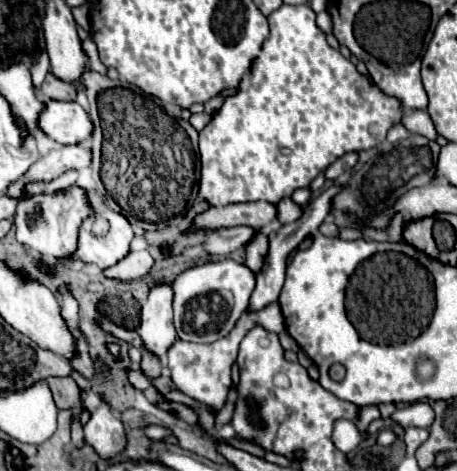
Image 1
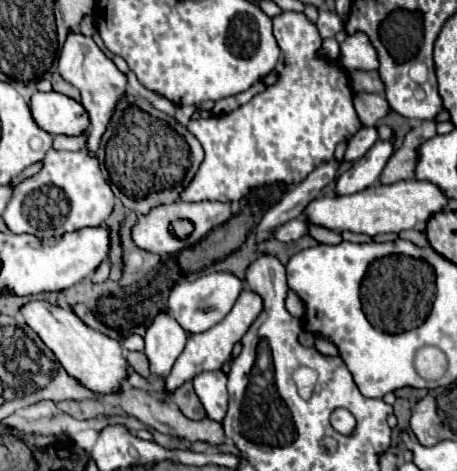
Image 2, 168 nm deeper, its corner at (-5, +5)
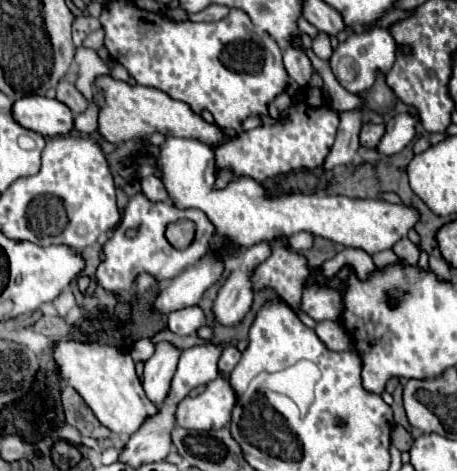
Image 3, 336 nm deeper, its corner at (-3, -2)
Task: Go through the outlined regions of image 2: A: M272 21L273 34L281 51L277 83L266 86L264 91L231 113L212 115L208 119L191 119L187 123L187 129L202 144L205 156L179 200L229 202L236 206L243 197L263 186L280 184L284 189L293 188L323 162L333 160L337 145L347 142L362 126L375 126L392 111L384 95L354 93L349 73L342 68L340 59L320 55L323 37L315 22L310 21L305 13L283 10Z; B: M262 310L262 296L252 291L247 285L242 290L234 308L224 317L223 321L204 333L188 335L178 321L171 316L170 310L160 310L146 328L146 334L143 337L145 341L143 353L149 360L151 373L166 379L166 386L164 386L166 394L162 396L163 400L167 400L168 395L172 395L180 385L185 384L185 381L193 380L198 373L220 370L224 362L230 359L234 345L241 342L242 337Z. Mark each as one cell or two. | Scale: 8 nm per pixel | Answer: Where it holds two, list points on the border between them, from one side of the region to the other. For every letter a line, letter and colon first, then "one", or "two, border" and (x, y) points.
A: two, border (354, 93), (353, 106), (362, 125)
B: two, border (188, 335), (181, 353), (175, 359), (165, 378)

